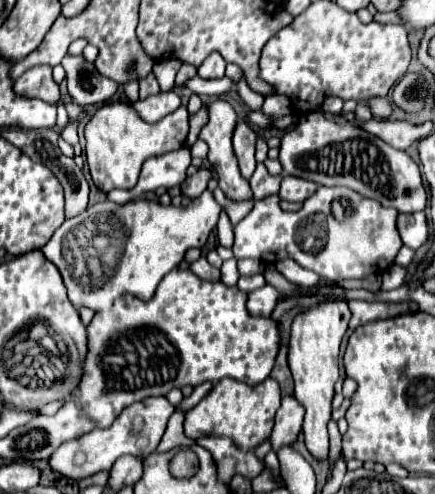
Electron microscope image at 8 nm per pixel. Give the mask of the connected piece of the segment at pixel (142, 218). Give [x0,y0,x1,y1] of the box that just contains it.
[40,190,220,310]

